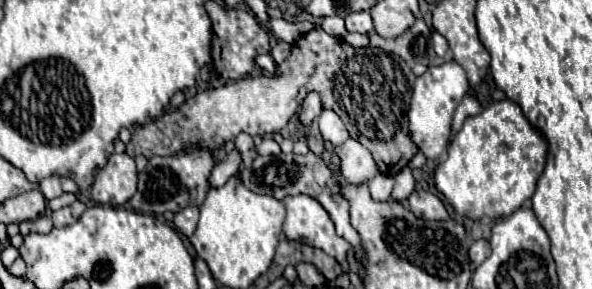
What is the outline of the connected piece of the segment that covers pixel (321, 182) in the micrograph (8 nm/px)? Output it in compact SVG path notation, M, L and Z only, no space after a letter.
M313 152L305 154L305 156L297 156L297 154L279 154L279 156L259 156L253 160L253 166L249 166L247 170L243 170L241 174L243 184L257 192L257 194L271 194L279 200L283 200L285 196L295 196L295 194L307 194L311 198L315 198L333 218L337 234L341 238L345 238L349 244L357 246L357 260L363 262L363 250L361 250L361 240L357 236L357 230L351 226L349 222L349 204L347 200L341 196L339 192L339 184L337 178L331 174L327 162L319 156L315 156Z

